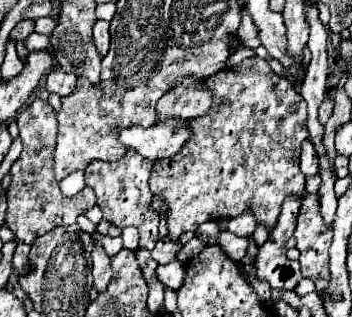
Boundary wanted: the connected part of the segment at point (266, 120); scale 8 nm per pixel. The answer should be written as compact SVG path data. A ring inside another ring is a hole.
M252 56L234 68L220 70L206 78L206 88L214 92L214 106L204 116L188 120L188 128L192 130L188 142L174 156L158 160L150 174L152 194L164 198L168 206L168 238L176 244L184 232L194 232L208 220L224 222L244 214L246 210L252 210L258 224L272 230L278 222L284 200L288 196L300 196L306 182L298 164L300 144L308 138L306 102L286 78L274 74L264 58Z

